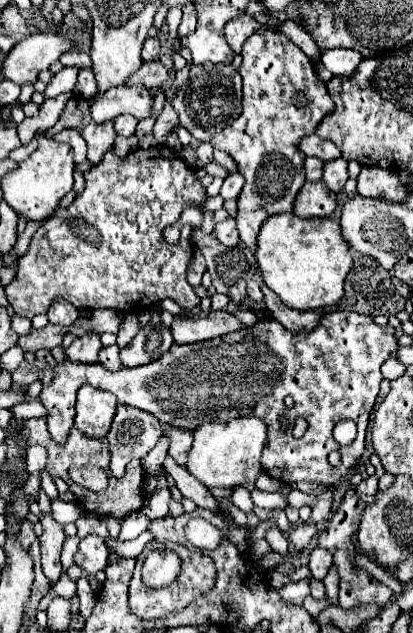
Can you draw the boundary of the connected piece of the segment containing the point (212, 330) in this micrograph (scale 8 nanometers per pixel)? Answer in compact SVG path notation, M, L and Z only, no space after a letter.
M211 311L205 317L175 317L171 333L175 343L197 343L213 337L223 337L227 333L243 329L243 323L229 311Z

